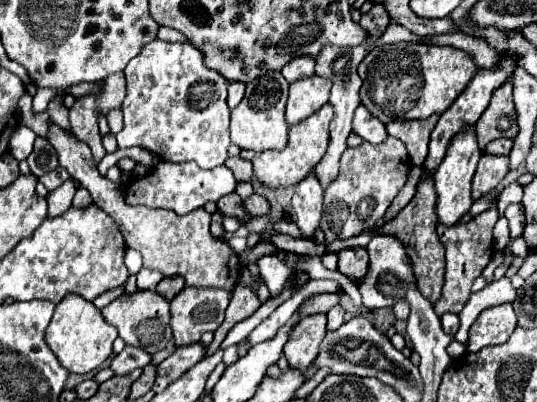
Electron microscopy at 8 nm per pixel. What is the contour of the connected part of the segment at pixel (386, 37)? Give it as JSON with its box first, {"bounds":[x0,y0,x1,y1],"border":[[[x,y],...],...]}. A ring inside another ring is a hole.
{"bounds":[369,24,425,50],"border":[[[389,24],[387,30],[385,30],[385,34],[383,34],[375,44],[371,44],[369,50],[373,50],[375,46],[381,46],[381,44],[395,44],[395,42],[403,42],[403,40],[405,40],[405,42],[421,42],[421,40],[425,40],[425,38],[419,38],[417,34],[409,32],[409,30],[403,28],[403,26]]]}

